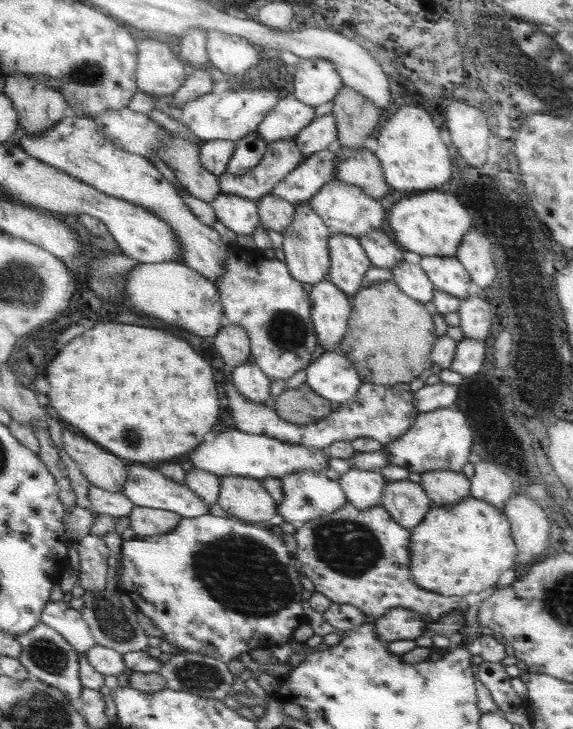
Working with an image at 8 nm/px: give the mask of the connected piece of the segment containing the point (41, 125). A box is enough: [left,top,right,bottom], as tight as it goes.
[3,70,69,134]

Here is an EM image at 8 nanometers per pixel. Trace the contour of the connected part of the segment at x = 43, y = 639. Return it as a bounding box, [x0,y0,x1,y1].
[17,624,83,702]

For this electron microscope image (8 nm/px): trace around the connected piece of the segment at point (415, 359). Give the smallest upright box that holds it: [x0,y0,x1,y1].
[339,282,439,386]

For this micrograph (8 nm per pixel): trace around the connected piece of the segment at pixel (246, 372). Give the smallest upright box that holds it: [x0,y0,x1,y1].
[233,360,273,402]

